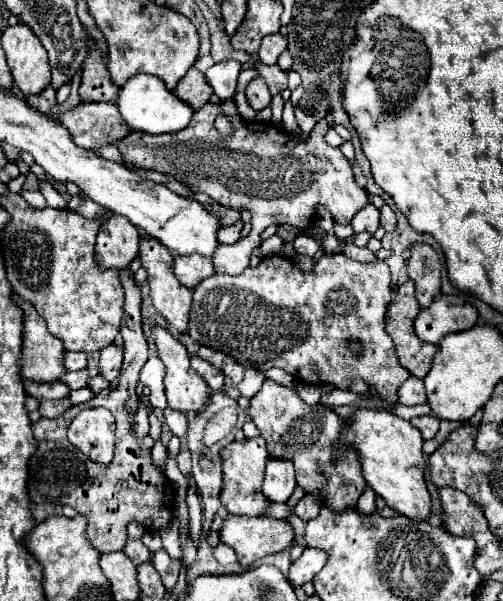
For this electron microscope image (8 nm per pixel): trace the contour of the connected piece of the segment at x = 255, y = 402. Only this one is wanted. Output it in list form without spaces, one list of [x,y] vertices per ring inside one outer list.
[[[266,380],[260,392],[252,396],[248,416],[260,430],[260,436],[266,440],[268,456],[292,460],[296,468],[296,482],[306,494],[320,496],[322,506],[332,508],[334,512],[356,506],[366,482],[360,474],[360,462],[356,460],[354,452],[346,452],[344,460],[332,460],[334,442],[338,442],[340,430],[344,426],[344,420],[334,410],[322,404],[310,406],[300,400],[296,390]]]

